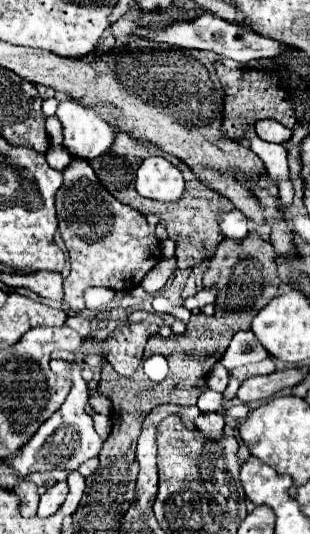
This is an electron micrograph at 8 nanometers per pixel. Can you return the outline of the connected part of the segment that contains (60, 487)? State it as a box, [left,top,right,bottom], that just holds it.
[38,480,68,518]

